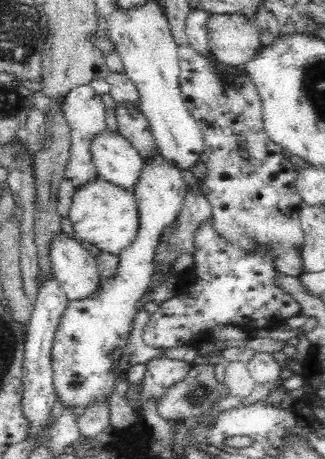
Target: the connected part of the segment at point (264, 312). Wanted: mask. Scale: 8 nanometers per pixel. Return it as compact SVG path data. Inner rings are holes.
M212 218L206 219L195 230L195 245L198 247L194 253L194 269L192 285L181 283L176 289L177 295L159 304L159 309L150 315L149 321L145 324L143 340L146 345L153 348L168 349L190 345L190 340L195 342L200 338L209 339L209 331L214 325L234 325L252 333L260 328L273 329L281 325L287 318L295 315L302 315L301 304L281 286L275 284L275 277L282 273L275 268L275 262L265 248L254 250L243 250L239 244L229 242L219 236L219 232L213 228Z

